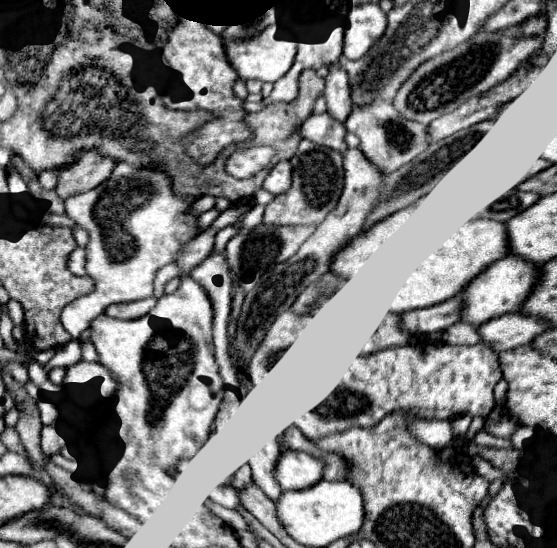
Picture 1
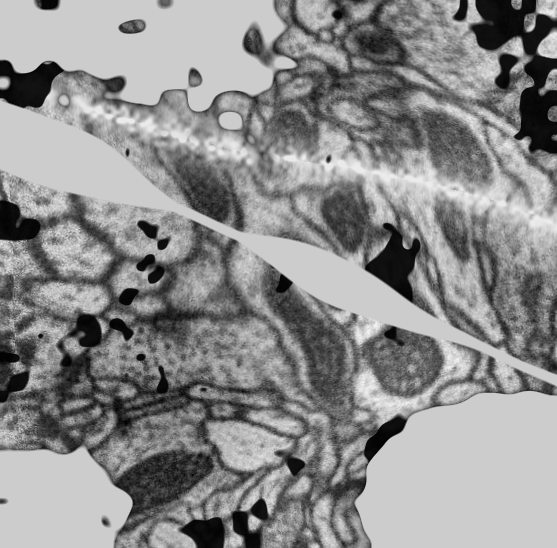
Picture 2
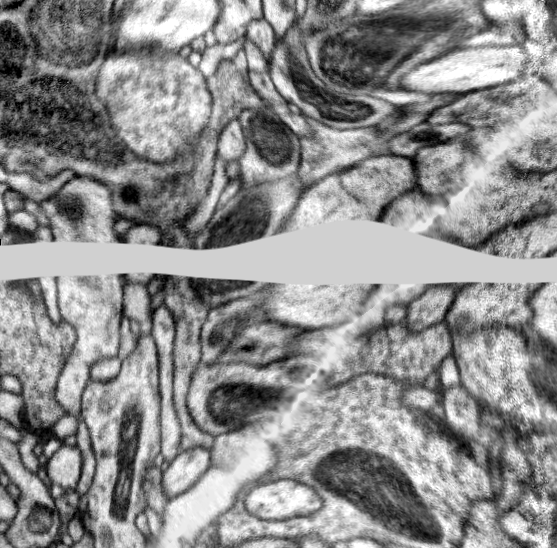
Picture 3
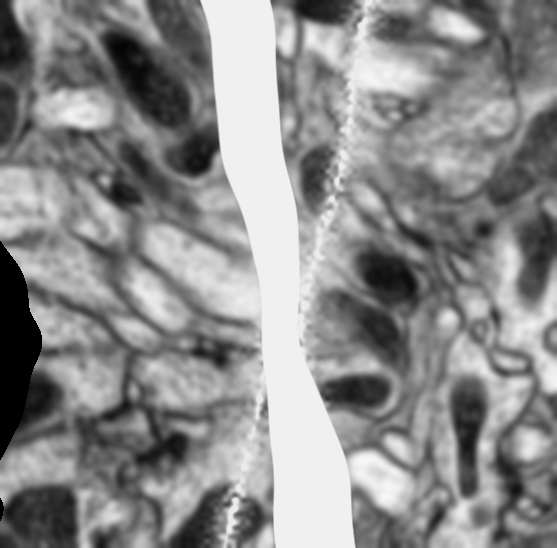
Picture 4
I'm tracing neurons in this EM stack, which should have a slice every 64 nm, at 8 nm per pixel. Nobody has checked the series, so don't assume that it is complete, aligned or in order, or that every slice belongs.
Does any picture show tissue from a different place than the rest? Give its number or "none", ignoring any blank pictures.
none

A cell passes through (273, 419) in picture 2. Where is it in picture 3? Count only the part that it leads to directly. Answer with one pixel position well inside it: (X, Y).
(182, 472)

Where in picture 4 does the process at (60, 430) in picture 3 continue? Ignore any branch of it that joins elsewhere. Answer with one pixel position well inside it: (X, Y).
(538, 405)

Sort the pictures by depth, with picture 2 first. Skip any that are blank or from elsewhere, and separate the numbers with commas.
2, 1, 4, 3

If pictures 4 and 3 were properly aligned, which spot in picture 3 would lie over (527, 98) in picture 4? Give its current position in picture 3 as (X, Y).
(90, 70)

